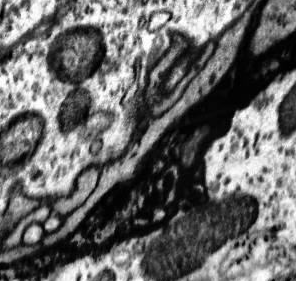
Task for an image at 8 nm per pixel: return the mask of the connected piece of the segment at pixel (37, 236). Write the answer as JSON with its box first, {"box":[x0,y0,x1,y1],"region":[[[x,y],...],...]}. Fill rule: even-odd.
{"box":[22,223,45,245],"region":[[[32,223],[23,233],[22,242],[26,245],[37,244],[45,236],[45,230],[39,223]]]}

